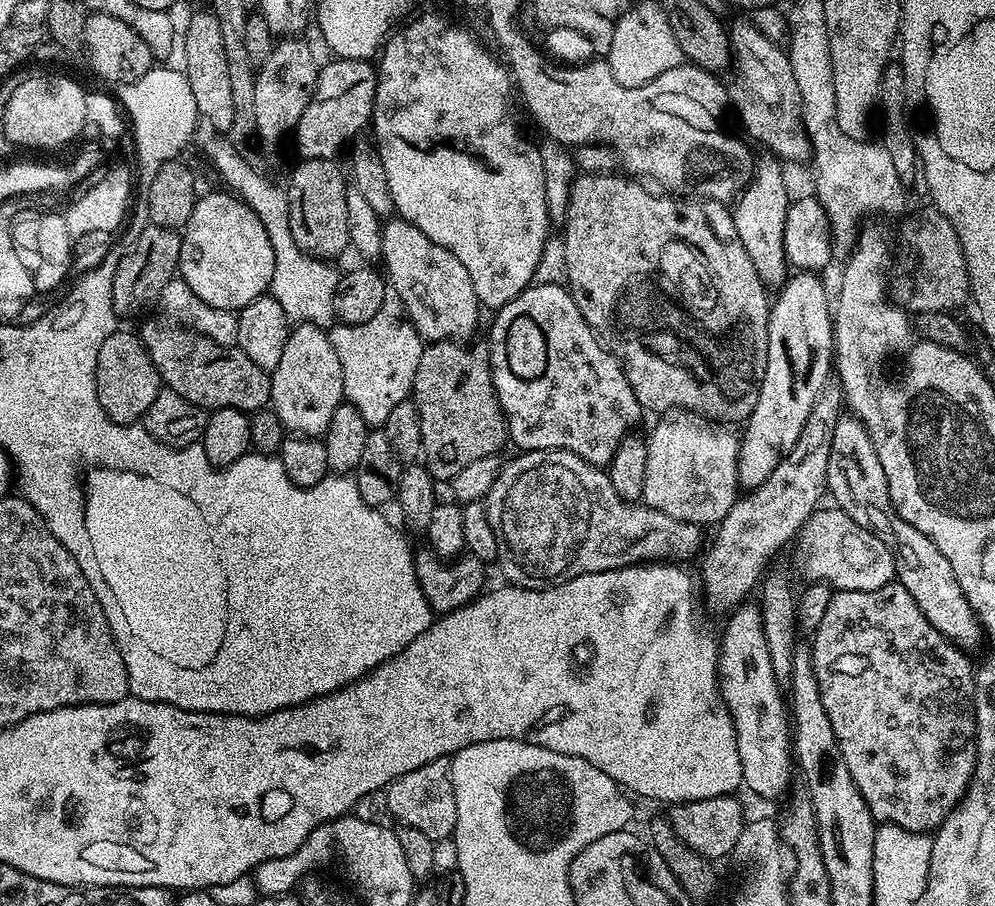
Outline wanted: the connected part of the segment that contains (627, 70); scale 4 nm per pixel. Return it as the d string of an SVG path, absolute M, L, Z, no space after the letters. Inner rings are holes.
M656 2L636 4L633 8L631 5L625 11L616 24L606 59L621 88L642 86L658 78L658 74L666 74L666 70L674 70L674 66L685 63L684 51L680 49L678 41L670 31L668 13L663 12Z

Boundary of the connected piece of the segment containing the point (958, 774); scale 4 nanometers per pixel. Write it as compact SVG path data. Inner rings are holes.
M893 582L882 586L878 590L839 590L833 591L830 598L830 606L826 606L826 615L822 618L822 626L818 626L818 630L814 633L810 640L812 649L812 661L814 662L814 674L818 678L818 690L822 694L822 706L826 706L826 714L830 718L830 726L834 730L834 734L838 738L838 746L842 758L846 762L846 770L850 770L850 778L854 778L854 786L858 786L858 790L862 794L862 798L866 802L866 806L870 810L873 820L880 824L896 824L900 828L905 828L911 832L931 833L939 828L940 823L945 820L955 808L960 807L960 801L968 792L968 786L972 782L972 775L976 769L976 711L972 705L974 698L974 686L976 685L976 677L974 675L974 664L970 661L969 653L963 652L956 645L948 643L947 638L942 634L938 634L938 630L934 630L934 626L930 626L930 622L926 622L926 614L922 614L922 610L918 610L918 602L914 602L914 598L910 598L910 590L903 588L898 582Z

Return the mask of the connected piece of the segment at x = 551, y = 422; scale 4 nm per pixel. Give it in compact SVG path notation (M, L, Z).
M533 283L525 288L518 298L514 298L506 306L502 306L492 320L492 337L486 340L488 345L488 361L492 364L492 381L496 387L496 397L500 408L504 411L504 422L508 425L508 435L511 443L517 444L517 449L525 452L542 452L545 450L559 450L562 452L573 452L578 458L582 458L587 464L606 466L614 458L614 450L618 450L618 442L622 442L624 436L633 431L632 428L640 420L642 409L638 398L634 398L634 390L626 378L619 360L600 343L596 331L582 318L578 306L574 302L572 293L567 287L558 284Z

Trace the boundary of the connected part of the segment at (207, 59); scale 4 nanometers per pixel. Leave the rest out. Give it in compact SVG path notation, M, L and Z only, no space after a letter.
M204 10L204 12L196 12L192 17L188 20L188 25L185 28L182 28L182 44L184 40L184 64L182 63L182 71L185 76L188 77L188 81L190 82L190 94L194 94L194 106L196 107L197 113L201 117L208 116L208 120L213 124L214 127L217 128L217 133L227 134L230 130L230 126L234 122L234 101L232 99L231 87L230 87L230 73L228 72L228 67L226 63L226 49L224 43L222 42L222 29L218 26L218 18L211 10Z

